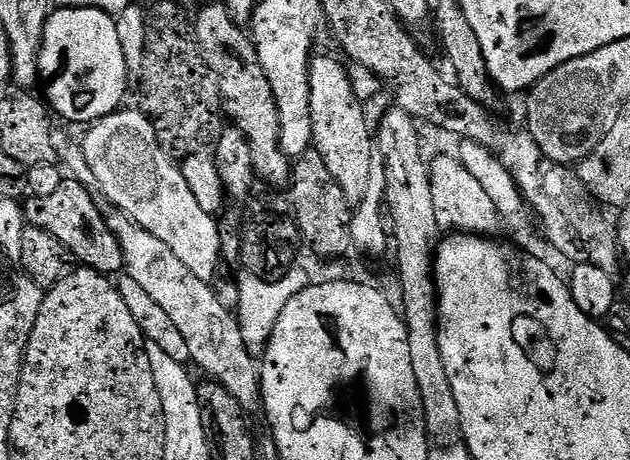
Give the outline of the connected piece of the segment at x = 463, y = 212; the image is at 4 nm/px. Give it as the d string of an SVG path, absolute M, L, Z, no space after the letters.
M457 155L438 156L435 160L431 159L429 165L432 202L436 205L439 229L487 238L498 234L504 223L504 217L496 210L496 202L492 202L492 198L488 198L484 186L480 186L480 182L468 170L468 166L464 166Z

